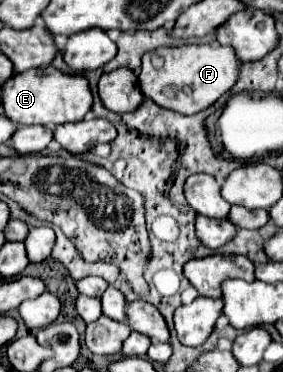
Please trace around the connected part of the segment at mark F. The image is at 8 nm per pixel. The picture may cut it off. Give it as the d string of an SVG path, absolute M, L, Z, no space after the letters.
M186 43L178 47L160 47L142 57L140 67L140 89L144 97L156 101L166 109L174 109L178 113L198 113L218 101L226 91L230 91L238 77L240 65L234 47L220 43Z

